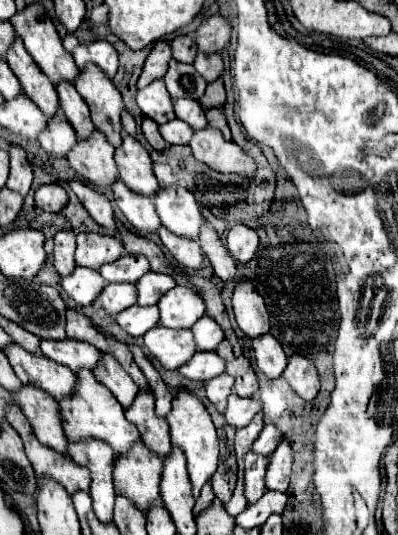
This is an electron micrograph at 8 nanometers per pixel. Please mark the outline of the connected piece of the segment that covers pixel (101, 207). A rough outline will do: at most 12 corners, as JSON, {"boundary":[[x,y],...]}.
{"boundary":[[71,180],[69,186],[107,232],[117,234],[107,196]]}

